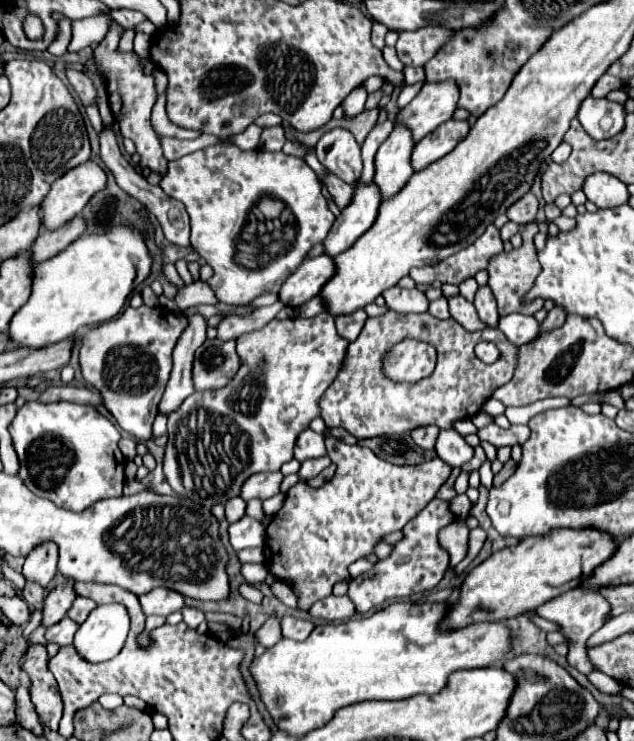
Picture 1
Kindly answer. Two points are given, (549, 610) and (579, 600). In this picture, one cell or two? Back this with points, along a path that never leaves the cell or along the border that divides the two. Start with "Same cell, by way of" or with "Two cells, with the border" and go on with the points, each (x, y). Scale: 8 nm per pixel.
Same cell, by way of (564, 605)

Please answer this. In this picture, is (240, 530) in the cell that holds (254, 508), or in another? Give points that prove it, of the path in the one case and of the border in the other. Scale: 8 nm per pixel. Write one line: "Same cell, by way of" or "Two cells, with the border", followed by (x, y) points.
Two cells, with the border (246, 515), (249, 515), (250, 517), (255, 517), (255, 519), (260, 521), (260, 523), (262, 523), (263, 526), (266, 528)

